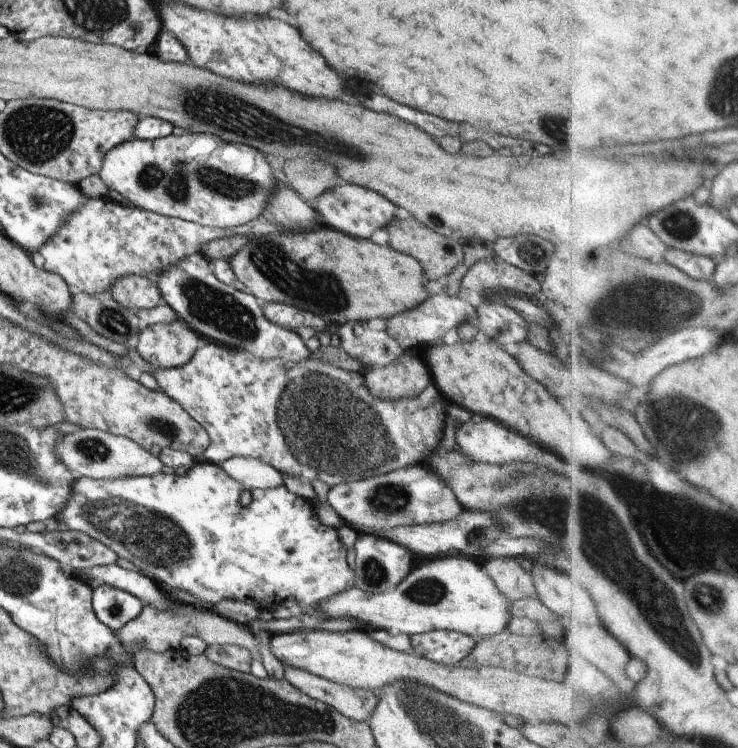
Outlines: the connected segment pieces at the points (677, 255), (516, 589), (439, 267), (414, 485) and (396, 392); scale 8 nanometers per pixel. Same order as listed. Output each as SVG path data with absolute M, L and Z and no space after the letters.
M671 246L665 250L665 261L676 268L681 268L695 280L712 280L717 262L709 256L701 256L701 254L675 249Z
M487 557L482 570L487 578L491 578L495 590L499 590L507 598L507 602L513 602L526 597L537 596L534 584L529 572L525 571L515 559L508 557Z
M413 217L403 220L393 218L393 220L389 220L389 224L385 228L388 234L388 246L393 250L397 250L397 252L415 258L422 266L423 278L427 281L442 281L463 260L462 245L460 243L439 234L438 231L427 228Z
M421 463L355 482L339 482L327 490L325 500L344 523L356 531L375 532L377 535L395 526L445 522L462 510L450 487Z
M403 351L391 364L375 366L364 374L364 384L373 398L416 398L431 381L430 372L412 351Z

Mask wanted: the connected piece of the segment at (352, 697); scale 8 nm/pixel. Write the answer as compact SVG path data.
M283 662L281 665L283 678L309 698L323 702L351 720L367 723L367 718L371 716L371 710L375 708L377 702L376 694L372 690L351 688L325 680L311 672L291 668Z

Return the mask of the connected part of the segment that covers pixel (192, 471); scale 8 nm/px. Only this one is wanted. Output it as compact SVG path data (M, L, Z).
M201 460L189 466L186 472L182 475L157 473L151 476L135 476L135 478L117 478L117 480L99 480L90 479L87 477L76 477L75 482L71 484L71 496L65 502L63 510L59 512L57 520L60 522L61 527L68 530L81 531L88 534L91 538L98 540L101 544L110 548L117 556L125 558L133 564L140 573L145 571L153 574L154 582L158 587L168 586L173 589L178 589L186 592L188 595L195 597L198 600L199 607L210 609L213 604L221 601L222 599L229 599L239 601L242 603L254 606L258 611L269 611L270 613L275 610L278 604L283 600L293 597L296 601L293 613L307 614L317 620L322 620L323 616L319 614L317 606L319 602L323 602L325 598L333 598L335 594L341 594L344 590L349 590L355 584L354 570L349 555L345 546L339 540L338 532L319 523L314 516L314 507L309 499L299 498L299 495L293 494L291 491L281 486L275 488L253 488L250 492L252 501L247 506L239 504L239 496L243 492L244 486L241 482L229 478L223 472L221 466L217 463L209 463Z

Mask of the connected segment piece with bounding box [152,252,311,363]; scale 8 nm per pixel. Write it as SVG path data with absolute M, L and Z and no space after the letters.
M199 252L186 256L175 266L152 277L160 298L200 338L229 348L245 350L255 358L283 358L296 363L310 357L301 338L294 331L269 322L261 312L261 304L252 294L237 291L223 284L215 275L211 262Z

